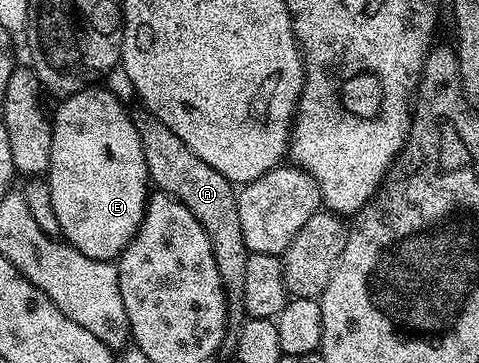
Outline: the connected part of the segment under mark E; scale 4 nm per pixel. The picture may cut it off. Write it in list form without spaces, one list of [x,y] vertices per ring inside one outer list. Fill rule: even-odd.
[[[90,88],[80,90],[71,95],[70,98],[60,99],[61,106],[56,111],[52,111],[53,135],[51,136],[51,164],[47,181],[51,188],[51,205],[55,207],[55,216],[59,219],[60,237],[69,245],[74,246],[83,256],[91,256],[91,260],[103,260],[104,262],[113,262],[117,260],[128,244],[135,237],[141,222],[144,220],[145,206],[148,204],[151,195],[151,183],[147,164],[143,160],[143,144],[139,144],[139,132],[133,123],[133,115],[127,109],[126,103],[117,99],[110,90],[106,88]]]

